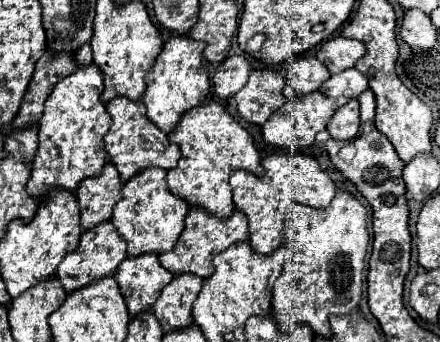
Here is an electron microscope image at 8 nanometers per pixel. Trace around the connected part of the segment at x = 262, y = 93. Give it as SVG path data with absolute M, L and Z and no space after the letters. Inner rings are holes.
M272 69L252 71L248 83L236 93L238 113L254 125L262 125L284 101L284 77Z

